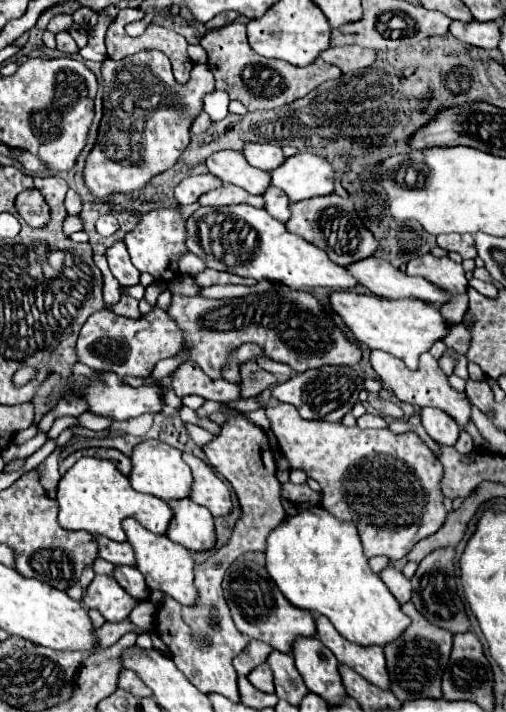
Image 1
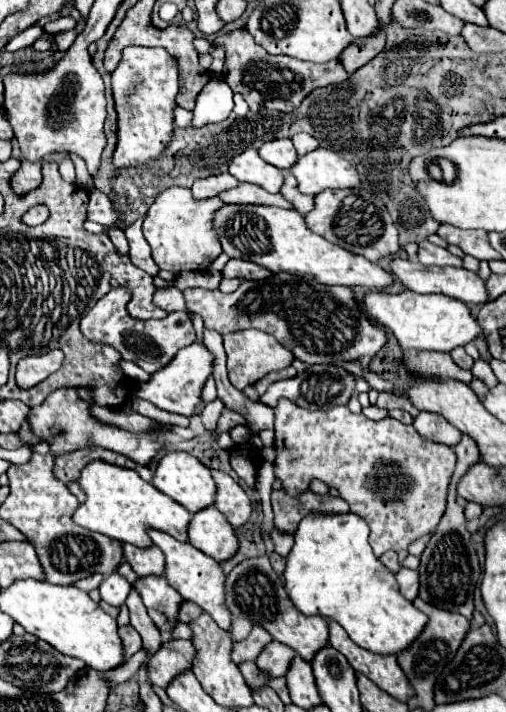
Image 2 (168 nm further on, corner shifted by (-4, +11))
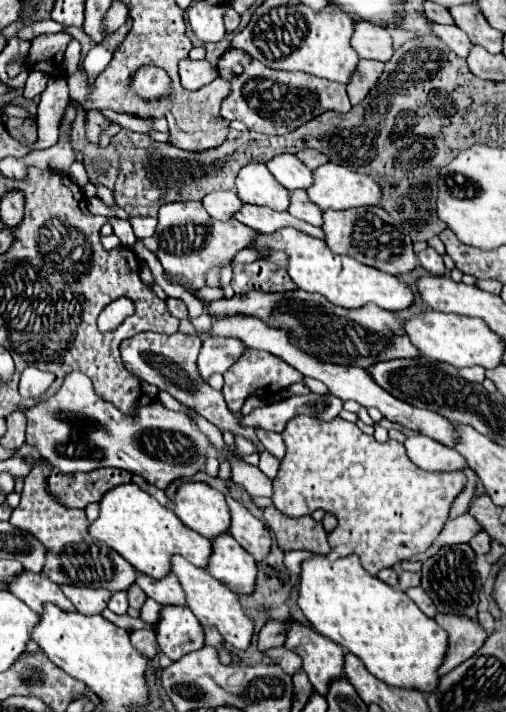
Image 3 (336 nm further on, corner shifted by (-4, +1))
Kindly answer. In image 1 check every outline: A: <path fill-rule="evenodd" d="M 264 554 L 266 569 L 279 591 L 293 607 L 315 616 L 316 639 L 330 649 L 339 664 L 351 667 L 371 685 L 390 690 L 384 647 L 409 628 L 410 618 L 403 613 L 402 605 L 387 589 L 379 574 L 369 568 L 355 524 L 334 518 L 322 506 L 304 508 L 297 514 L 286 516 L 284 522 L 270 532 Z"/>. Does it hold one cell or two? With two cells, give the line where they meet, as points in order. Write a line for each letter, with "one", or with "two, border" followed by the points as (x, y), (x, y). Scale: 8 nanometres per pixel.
A: two, border (315, 617), (319, 614), (323, 615), (350, 642), (361, 646), (376, 644), (383, 648)

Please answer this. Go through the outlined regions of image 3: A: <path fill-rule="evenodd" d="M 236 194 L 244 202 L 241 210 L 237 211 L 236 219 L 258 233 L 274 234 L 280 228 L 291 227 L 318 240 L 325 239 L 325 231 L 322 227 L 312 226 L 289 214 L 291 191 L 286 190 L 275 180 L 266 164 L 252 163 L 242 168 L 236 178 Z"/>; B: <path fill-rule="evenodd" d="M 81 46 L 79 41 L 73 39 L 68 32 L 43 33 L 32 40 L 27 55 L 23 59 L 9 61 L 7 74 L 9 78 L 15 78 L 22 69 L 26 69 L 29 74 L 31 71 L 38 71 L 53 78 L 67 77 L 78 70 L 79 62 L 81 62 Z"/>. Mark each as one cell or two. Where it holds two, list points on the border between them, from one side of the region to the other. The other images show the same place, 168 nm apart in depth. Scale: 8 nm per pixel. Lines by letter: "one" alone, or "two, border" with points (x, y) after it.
A: two, border (244, 204), (249, 203), (279, 211), (287, 211)
B: two, border (74, 39), (66, 47), (63, 57), (63, 67), (67, 75)

